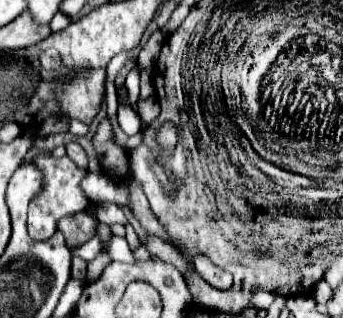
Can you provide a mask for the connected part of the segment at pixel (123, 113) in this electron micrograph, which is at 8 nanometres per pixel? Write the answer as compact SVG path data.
M122 103L118 105L118 123L120 123L120 127L122 127L122 131L126 135L136 135L140 131L140 127L142 127L140 115L132 107L122 105Z

